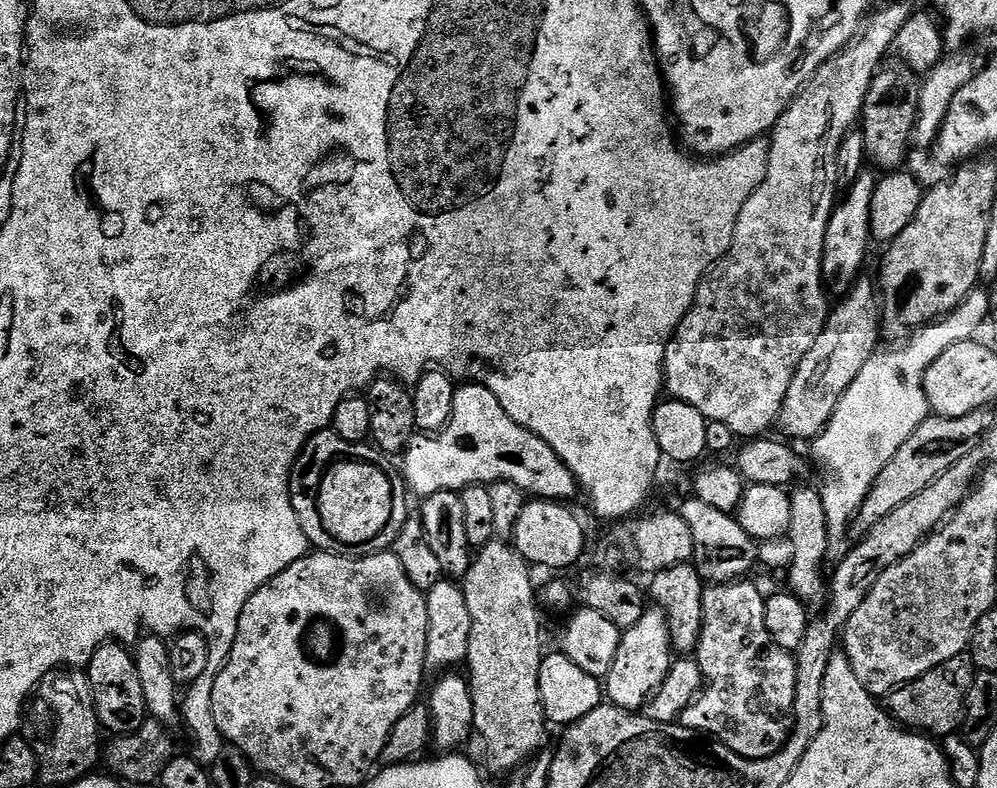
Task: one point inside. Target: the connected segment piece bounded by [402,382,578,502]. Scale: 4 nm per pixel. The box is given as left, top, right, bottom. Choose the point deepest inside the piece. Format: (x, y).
(481, 444)

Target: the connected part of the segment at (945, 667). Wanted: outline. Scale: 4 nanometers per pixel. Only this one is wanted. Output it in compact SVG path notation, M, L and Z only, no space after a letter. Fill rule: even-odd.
M971 655L950 658L942 666L934 666L909 684L891 693L886 700L886 708L897 724L909 730L923 730L936 738L943 738L959 733L964 726L966 698L974 682L978 669Z

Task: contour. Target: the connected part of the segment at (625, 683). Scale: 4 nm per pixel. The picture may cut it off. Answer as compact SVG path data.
M658 606L645 607L642 618L638 618L634 626L623 629L614 666L610 666L607 676L603 677L602 687L607 703L633 714L639 713L662 682L666 682L673 659L674 649L666 614Z

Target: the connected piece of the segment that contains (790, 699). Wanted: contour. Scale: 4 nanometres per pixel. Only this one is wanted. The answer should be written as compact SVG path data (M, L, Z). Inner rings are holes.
M748 583L705 587L704 628L694 653L705 685L691 706L680 712L678 722L694 733L715 738L745 760L765 760L778 754L792 734L796 658L770 638L764 621L765 593Z

